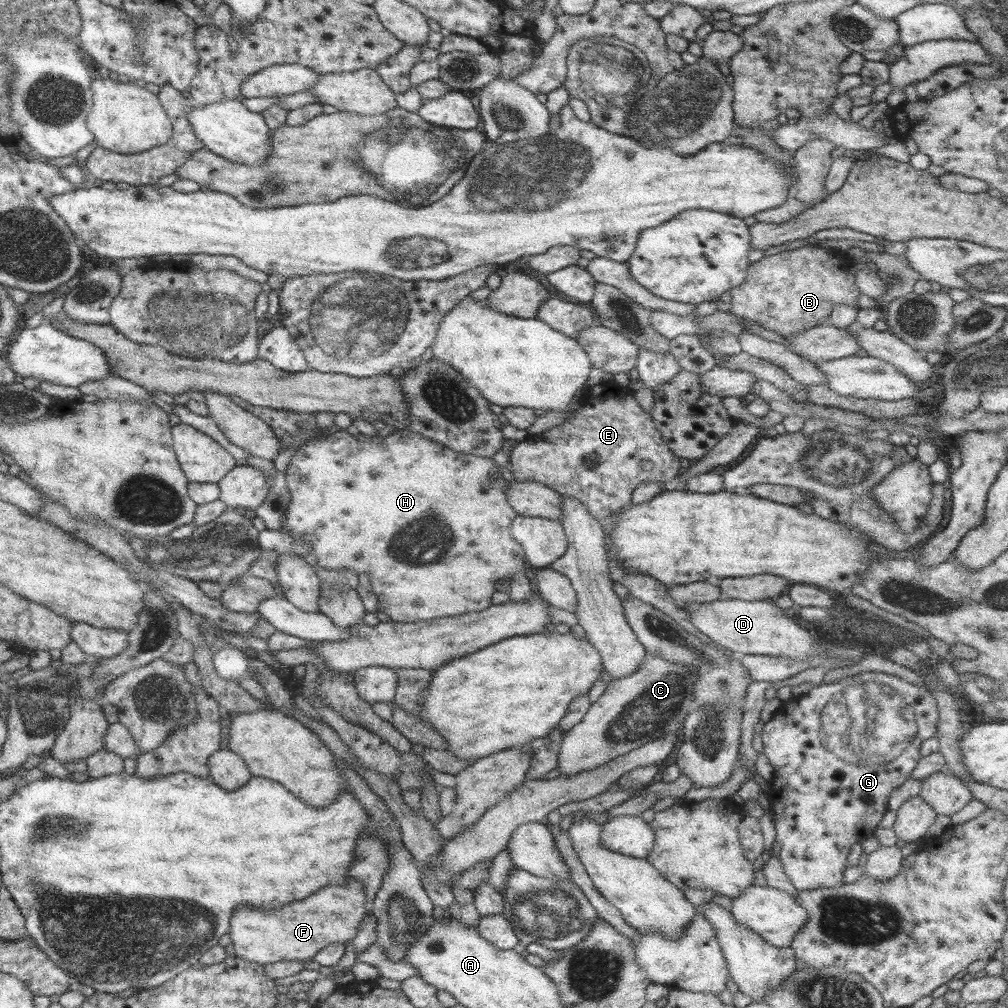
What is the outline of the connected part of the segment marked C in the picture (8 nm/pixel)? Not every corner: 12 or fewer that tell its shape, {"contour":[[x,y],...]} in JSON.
{"contour":[[647,652],[560,742],[563,776],[680,732],[695,668]]}

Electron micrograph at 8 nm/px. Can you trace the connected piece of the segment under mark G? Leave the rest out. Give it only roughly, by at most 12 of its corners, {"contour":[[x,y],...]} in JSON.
{"contour":[[871,671],[762,726],[779,859],[844,883],[935,736],[931,690]]}

